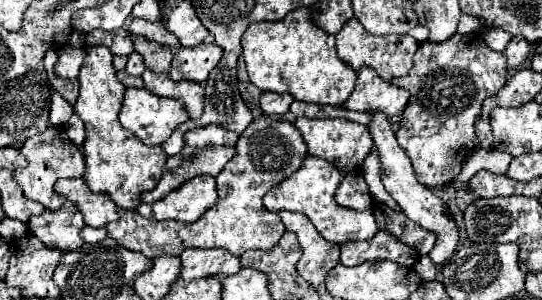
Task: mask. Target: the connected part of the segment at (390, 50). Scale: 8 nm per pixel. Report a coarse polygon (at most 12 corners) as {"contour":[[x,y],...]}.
{"contour":[[355,17],[337,33],[337,55],[385,81],[413,67],[409,35],[373,35]]}

